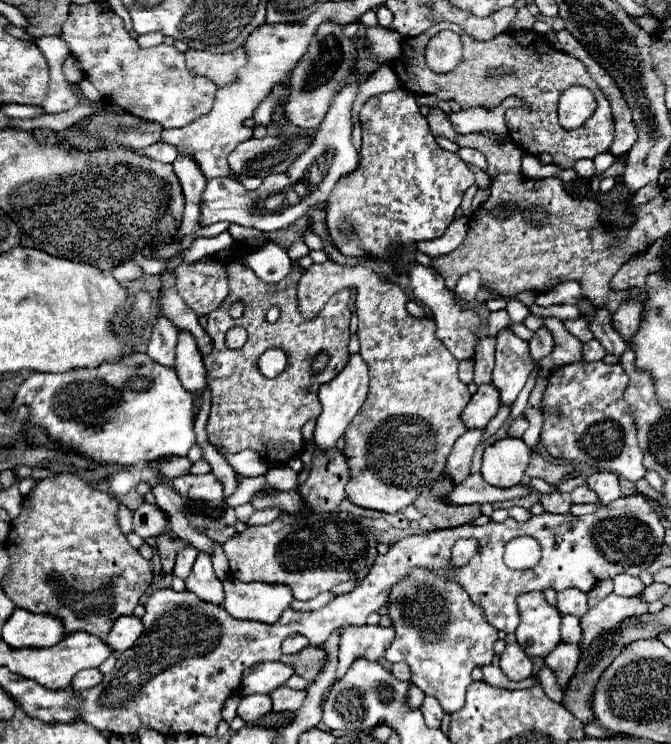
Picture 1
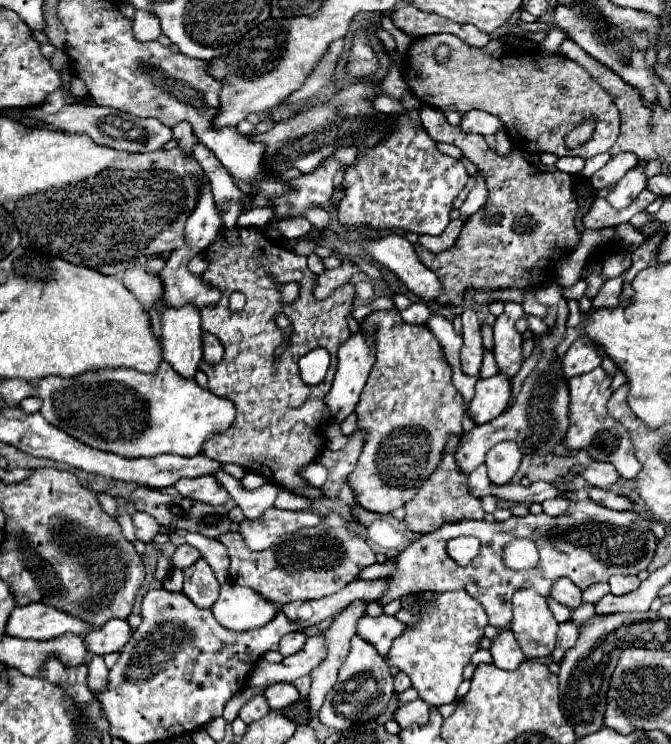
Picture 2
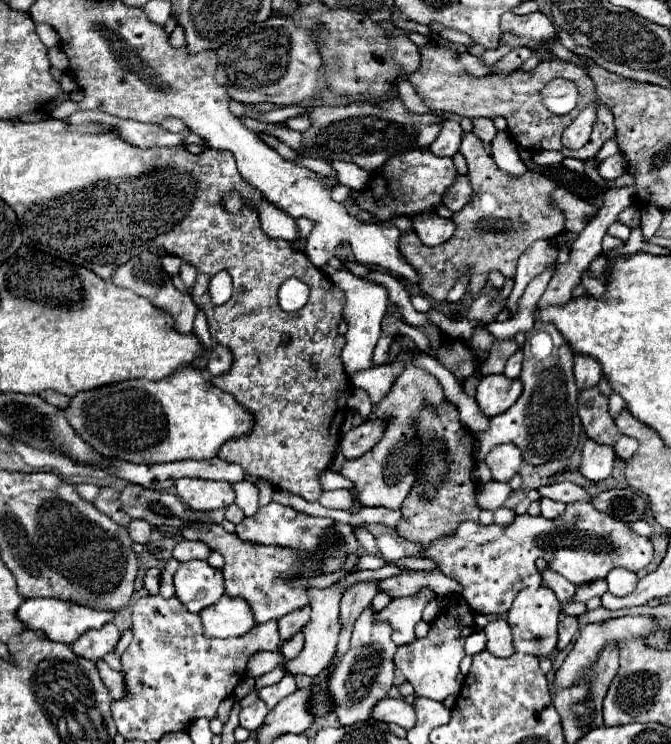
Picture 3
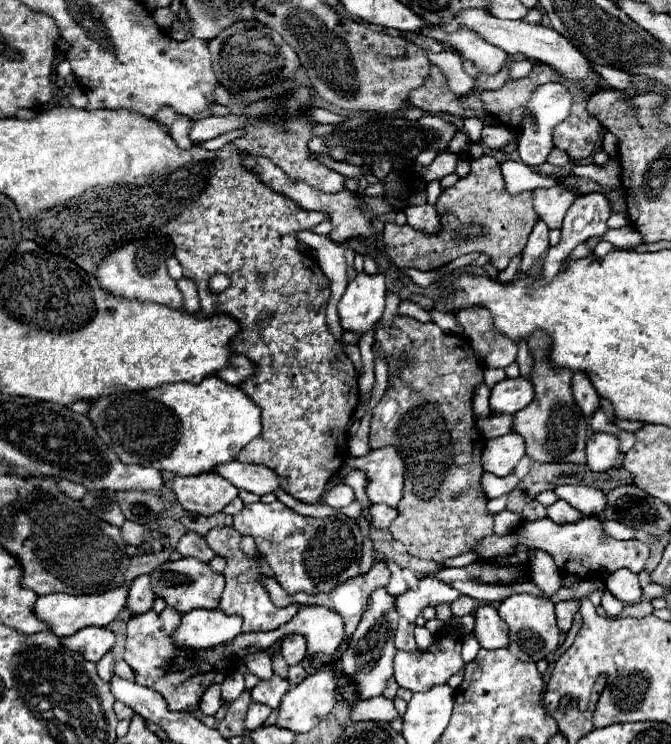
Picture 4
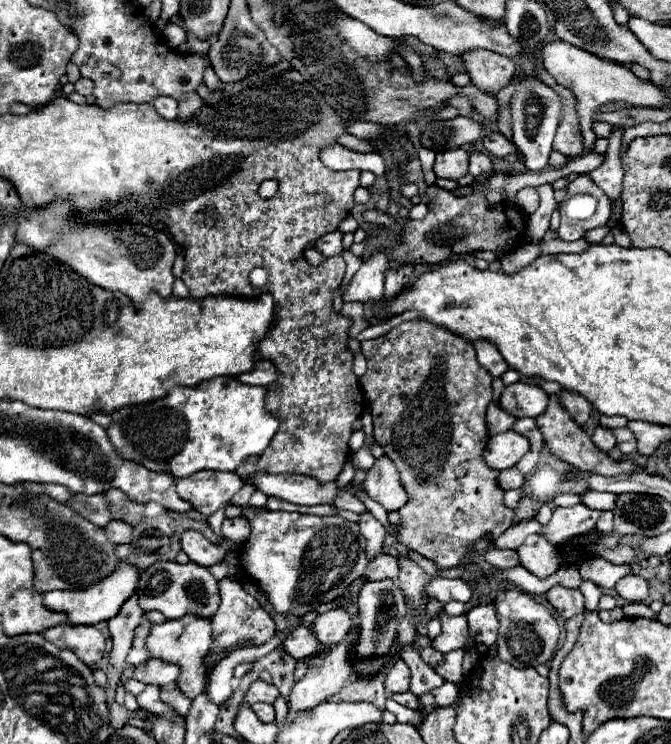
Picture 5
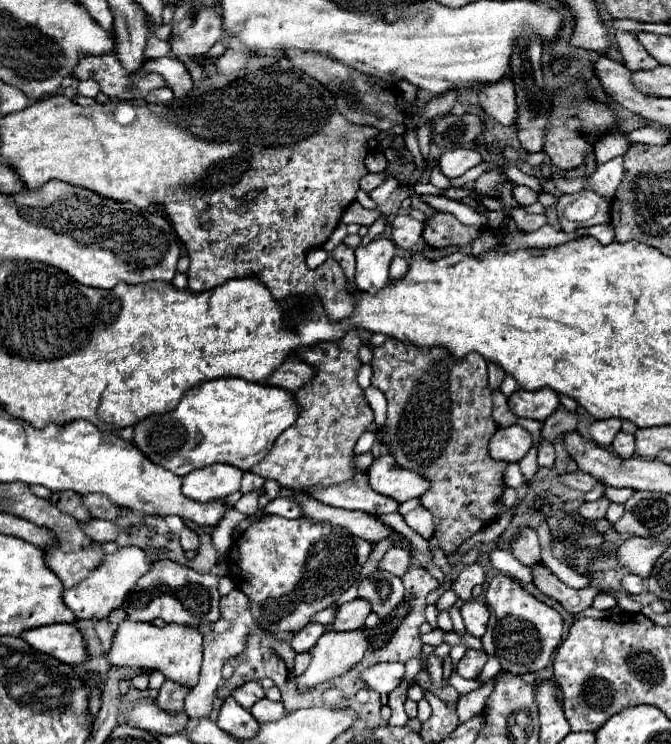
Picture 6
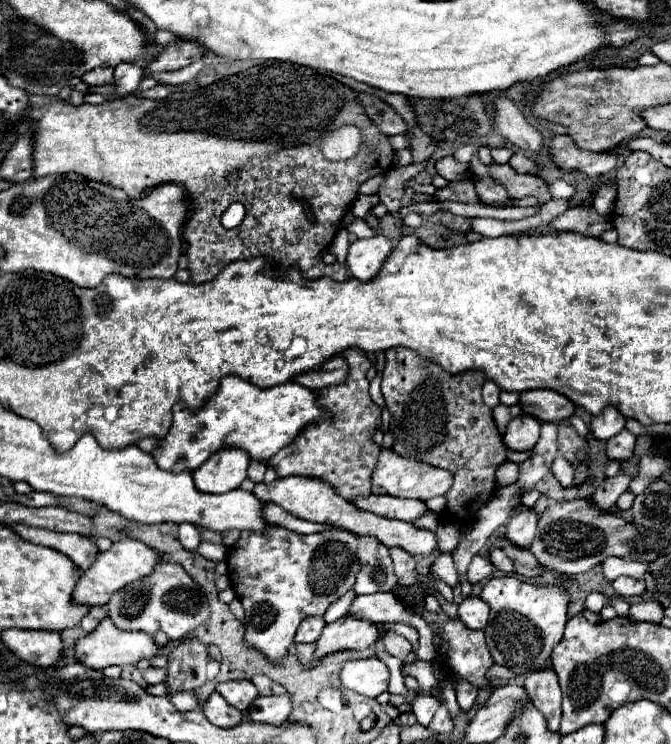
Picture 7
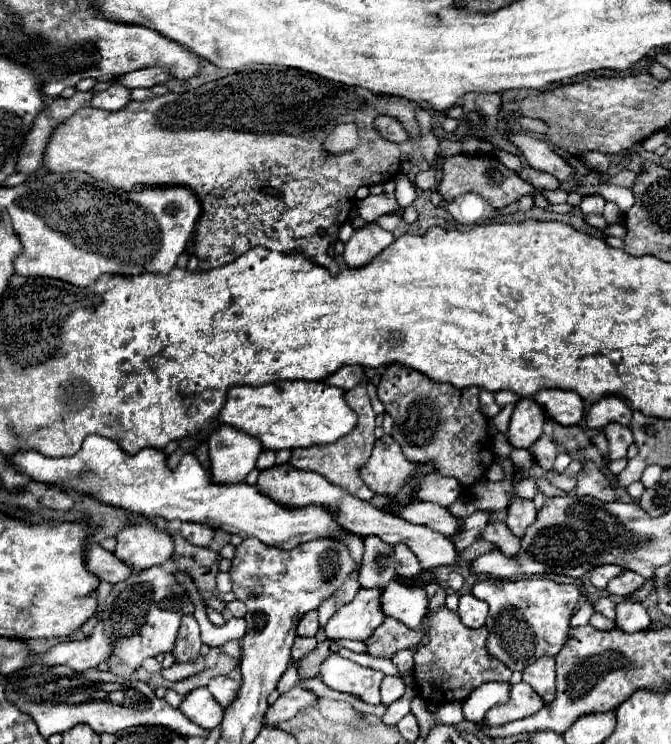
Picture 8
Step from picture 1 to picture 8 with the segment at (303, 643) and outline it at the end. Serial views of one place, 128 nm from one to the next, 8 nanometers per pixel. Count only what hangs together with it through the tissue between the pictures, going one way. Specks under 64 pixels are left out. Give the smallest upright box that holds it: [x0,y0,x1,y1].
[298,612,320,636]

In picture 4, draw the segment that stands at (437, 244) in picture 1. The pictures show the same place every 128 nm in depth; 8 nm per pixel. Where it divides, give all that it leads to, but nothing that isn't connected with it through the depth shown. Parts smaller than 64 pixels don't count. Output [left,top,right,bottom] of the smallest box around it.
[404,204,440,232]

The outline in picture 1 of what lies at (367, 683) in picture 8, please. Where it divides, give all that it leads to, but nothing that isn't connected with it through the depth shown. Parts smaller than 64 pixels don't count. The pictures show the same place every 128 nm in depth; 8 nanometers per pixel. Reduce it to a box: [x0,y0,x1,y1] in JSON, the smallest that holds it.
[384,568,498,712]

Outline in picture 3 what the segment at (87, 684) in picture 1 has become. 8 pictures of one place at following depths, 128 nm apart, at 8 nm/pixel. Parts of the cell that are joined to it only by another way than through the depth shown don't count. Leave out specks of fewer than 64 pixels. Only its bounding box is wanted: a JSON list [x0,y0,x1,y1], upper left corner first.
[96,660,124,700]

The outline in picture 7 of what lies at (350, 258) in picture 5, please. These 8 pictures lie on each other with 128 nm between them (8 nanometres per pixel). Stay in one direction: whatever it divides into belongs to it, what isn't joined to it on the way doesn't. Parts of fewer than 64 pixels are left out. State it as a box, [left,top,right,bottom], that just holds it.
[328,228,506,586]

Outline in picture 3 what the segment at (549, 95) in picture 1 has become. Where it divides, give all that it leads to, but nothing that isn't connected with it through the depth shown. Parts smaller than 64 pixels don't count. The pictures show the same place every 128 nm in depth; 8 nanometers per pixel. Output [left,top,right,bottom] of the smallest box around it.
[408,44,614,160]

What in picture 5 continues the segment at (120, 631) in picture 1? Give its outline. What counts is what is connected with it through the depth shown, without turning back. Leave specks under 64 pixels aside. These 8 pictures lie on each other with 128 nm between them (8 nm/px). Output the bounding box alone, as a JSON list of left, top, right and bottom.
[42,622,104,666]

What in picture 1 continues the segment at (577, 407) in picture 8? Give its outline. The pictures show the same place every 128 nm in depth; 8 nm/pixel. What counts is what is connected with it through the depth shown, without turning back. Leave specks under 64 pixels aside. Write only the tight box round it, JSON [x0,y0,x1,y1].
[462,384,500,428]

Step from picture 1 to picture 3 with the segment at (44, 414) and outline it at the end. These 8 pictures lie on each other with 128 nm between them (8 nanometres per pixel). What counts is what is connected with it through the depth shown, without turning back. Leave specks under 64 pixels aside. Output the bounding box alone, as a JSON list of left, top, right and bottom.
[64,366,256,464]

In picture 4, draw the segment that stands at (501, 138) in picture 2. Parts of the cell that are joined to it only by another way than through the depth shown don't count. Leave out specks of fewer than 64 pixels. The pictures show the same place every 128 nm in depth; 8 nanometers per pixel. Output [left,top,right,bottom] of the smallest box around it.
[502,162,558,194]

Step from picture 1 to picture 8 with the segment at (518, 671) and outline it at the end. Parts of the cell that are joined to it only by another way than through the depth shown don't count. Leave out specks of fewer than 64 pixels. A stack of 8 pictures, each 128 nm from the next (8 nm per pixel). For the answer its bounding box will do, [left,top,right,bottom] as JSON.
[458,594,488,628]

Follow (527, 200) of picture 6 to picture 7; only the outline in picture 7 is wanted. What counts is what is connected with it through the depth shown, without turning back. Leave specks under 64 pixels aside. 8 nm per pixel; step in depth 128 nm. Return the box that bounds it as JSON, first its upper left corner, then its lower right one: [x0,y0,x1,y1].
[488,164,552,204]

